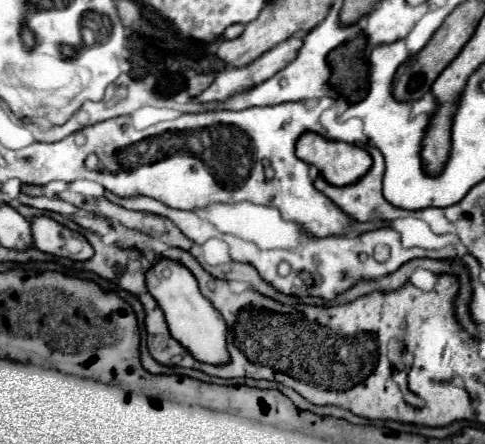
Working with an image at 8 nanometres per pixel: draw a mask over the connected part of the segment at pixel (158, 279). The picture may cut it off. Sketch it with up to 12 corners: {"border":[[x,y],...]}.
{"border":[[161,259],[147,289],[171,337],[225,365],[227,323],[189,269]]}

